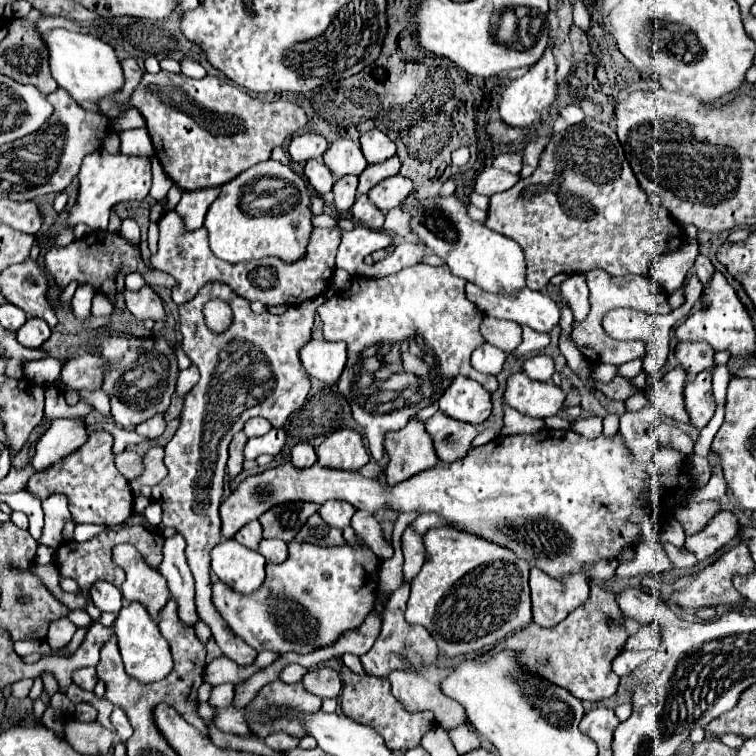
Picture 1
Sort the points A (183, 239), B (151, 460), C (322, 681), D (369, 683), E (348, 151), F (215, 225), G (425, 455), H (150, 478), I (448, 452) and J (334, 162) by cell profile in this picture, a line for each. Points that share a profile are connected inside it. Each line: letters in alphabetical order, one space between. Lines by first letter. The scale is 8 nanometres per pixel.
A
B H
C
D
E J
F
G
I

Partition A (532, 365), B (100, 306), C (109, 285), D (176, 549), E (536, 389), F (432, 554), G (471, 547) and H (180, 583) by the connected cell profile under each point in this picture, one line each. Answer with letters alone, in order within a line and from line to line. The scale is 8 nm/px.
A
B
C
D H
E
F G

